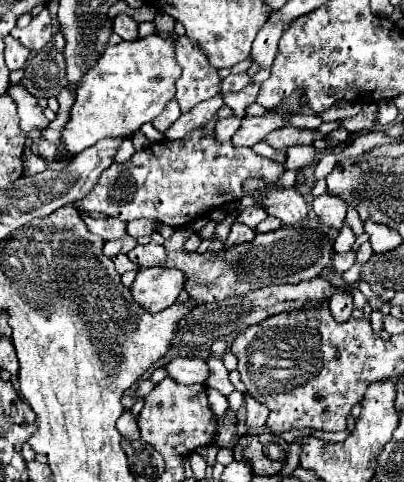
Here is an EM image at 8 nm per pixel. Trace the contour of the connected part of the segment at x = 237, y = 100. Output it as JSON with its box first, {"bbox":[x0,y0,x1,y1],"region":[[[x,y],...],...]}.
{"bbox":[223,84,259,116],"region":[[[249,84],[249,86],[245,86],[245,90],[239,90],[239,92],[233,92],[233,94],[225,94],[223,100],[225,100],[225,104],[229,108],[233,108],[235,116],[245,116],[245,108],[255,102],[257,92],[259,92],[259,84]]]}

